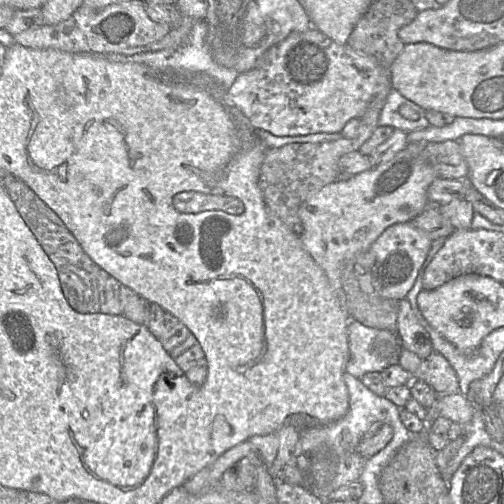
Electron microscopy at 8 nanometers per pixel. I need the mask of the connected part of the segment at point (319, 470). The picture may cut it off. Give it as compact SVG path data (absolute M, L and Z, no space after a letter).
M346 371L343 381L349 394L349 410L346 415L332 423L300 430L296 444L296 466L302 473L302 487L323 503L326 503L329 495L339 487L358 481L367 459L358 453L357 447L371 425L376 421L390 424L394 436L396 416L400 418L402 410L386 397L370 391L360 379Z

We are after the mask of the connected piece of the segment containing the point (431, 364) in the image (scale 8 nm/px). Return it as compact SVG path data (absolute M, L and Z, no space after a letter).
M432 352L426 359L422 360L421 367L420 367L420 377L419 379L414 380L422 380L431 386L435 392L440 395L451 395L460 392L459 380L456 371L448 362L448 360L439 352Z

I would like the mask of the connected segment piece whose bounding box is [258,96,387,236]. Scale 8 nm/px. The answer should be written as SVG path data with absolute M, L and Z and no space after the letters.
M374 97L359 119L357 134L353 138L341 138L319 143L290 143L281 147L268 148L259 174L259 187L269 211L283 222L293 233L300 236L303 225L299 217L301 205L324 186L337 181L341 173L340 158L349 152L358 151L378 127L377 121L385 100Z

